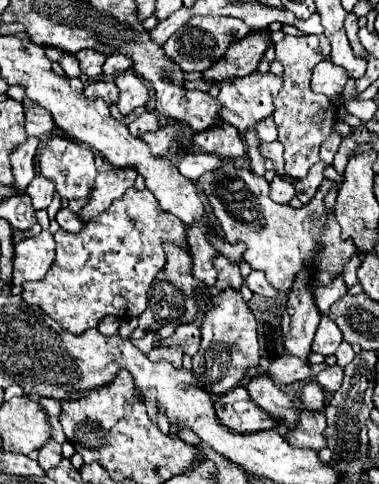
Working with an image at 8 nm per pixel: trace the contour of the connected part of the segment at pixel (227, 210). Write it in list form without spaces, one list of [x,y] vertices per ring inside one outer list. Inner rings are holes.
[[[223,158],[221,168],[201,174],[199,180],[197,180],[197,188],[207,198],[209,206],[211,206],[211,212],[213,212],[215,220],[219,222],[219,228],[225,234],[225,240],[243,242],[247,246],[245,262],[253,270],[265,272],[267,280],[281,292],[289,292],[297,272],[301,268],[305,268],[309,262],[317,264],[317,272],[313,276],[313,286],[325,286],[325,284],[329,284],[333,280],[333,276],[337,276],[337,272],[343,270],[343,266],[349,262],[349,258],[357,254],[357,248],[355,248],[355,244],[351,240],[341,240],[341,230],[339,230],[337,220],[333,220],[333,214],[327,214],[325,206],[321,204],[321,196],[325,196],[325,192],[329,190],[329,184],[335,184],[335,182],[323,180],[317,194],[315,194],[315,198],[309,204],[295,210],[289,204],[273,202],[269,198],[269,182],[263,176],[257,176],[253,170],[235,166],[231,158]]]

